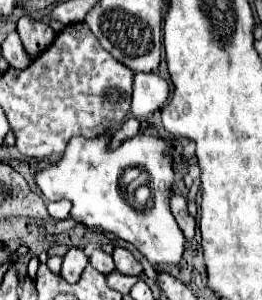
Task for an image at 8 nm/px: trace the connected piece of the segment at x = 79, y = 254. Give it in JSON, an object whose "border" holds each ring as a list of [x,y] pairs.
{"border":[[[71,247],[71,249],[67,251],[67,255],[63,257],[61,277],[63,277],[65,281],[69,281],[69,283],[77,283],[87,263],[89,263],[89,257],[87,257],[81,249]]]}

